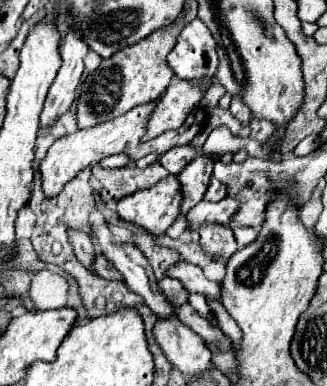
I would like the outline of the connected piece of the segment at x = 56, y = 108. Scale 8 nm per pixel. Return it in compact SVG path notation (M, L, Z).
M69 30L63 48L61 48L61 68L57 72L55 82L49 88L45 108L41 112L41 128L53 126L75 102L75 88L81 80L83 72L83 58L87 54L87 44L83 42L81 34Z

